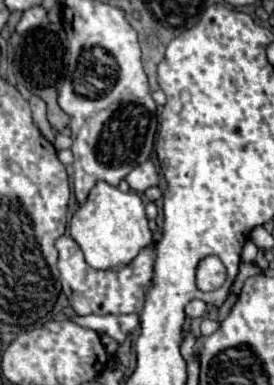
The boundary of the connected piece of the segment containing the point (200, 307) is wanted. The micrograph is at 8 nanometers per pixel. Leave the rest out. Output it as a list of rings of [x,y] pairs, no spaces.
[[[190,301],[186,307],[184,307],[186,315],[196,319],[196,317],[202,317],[206,313],[206,303],[204,301]]]

